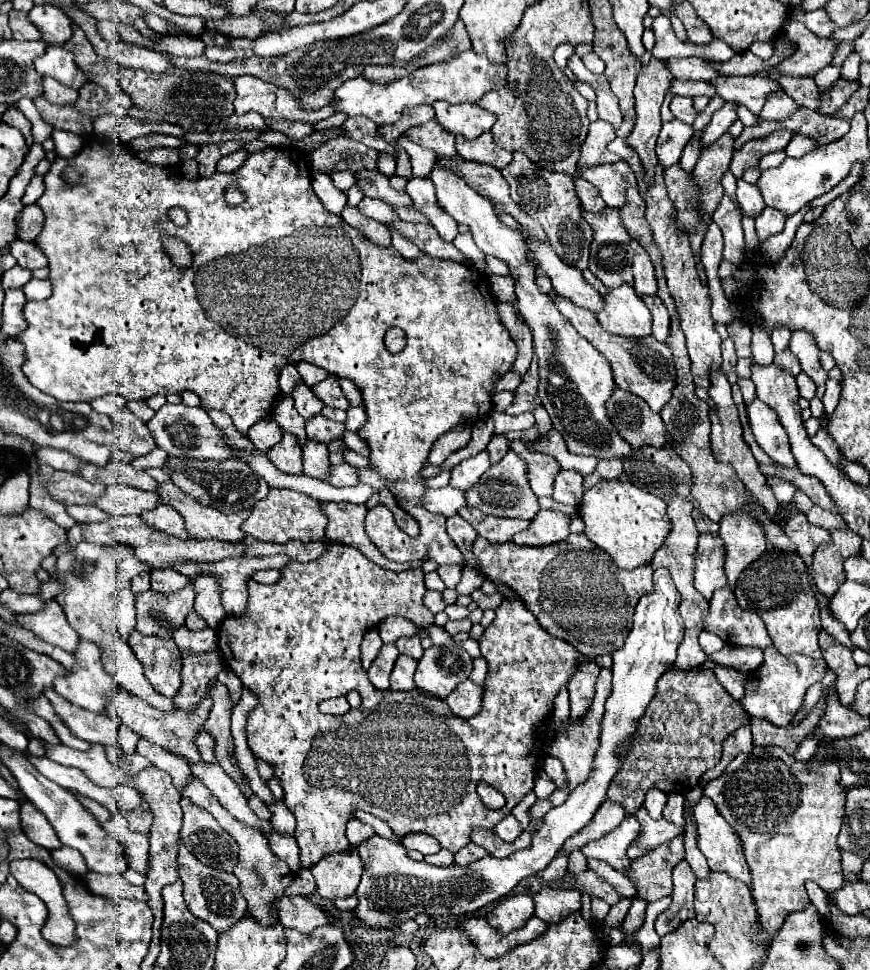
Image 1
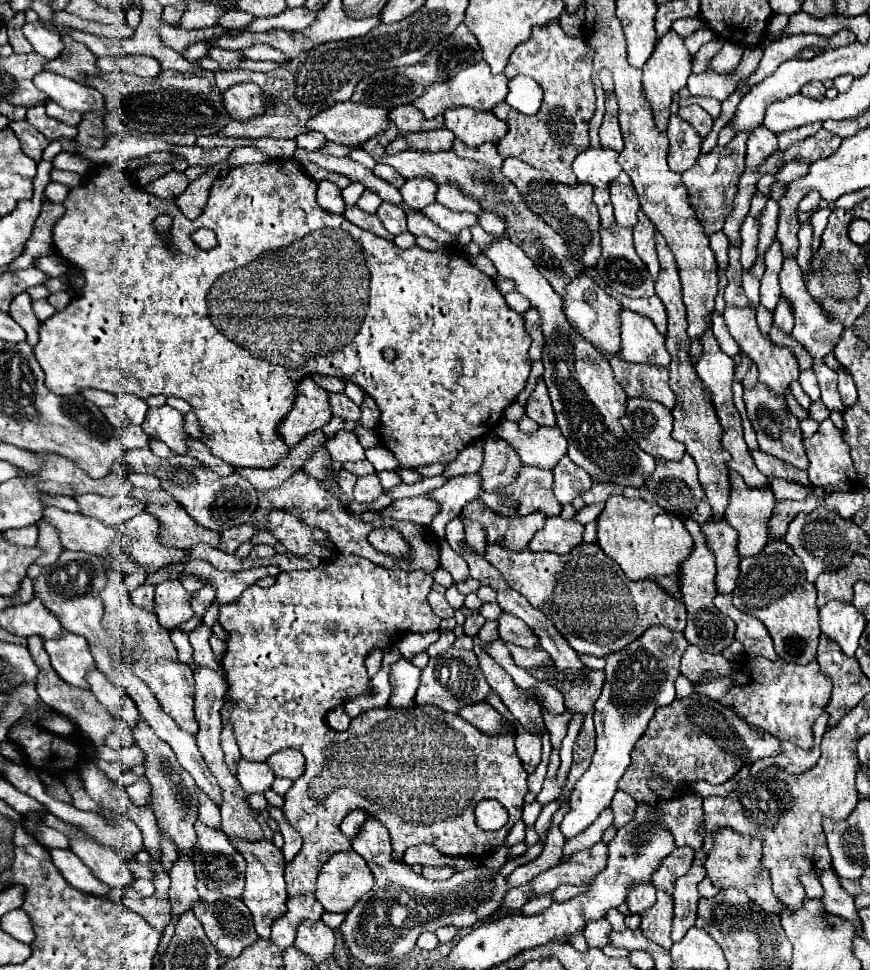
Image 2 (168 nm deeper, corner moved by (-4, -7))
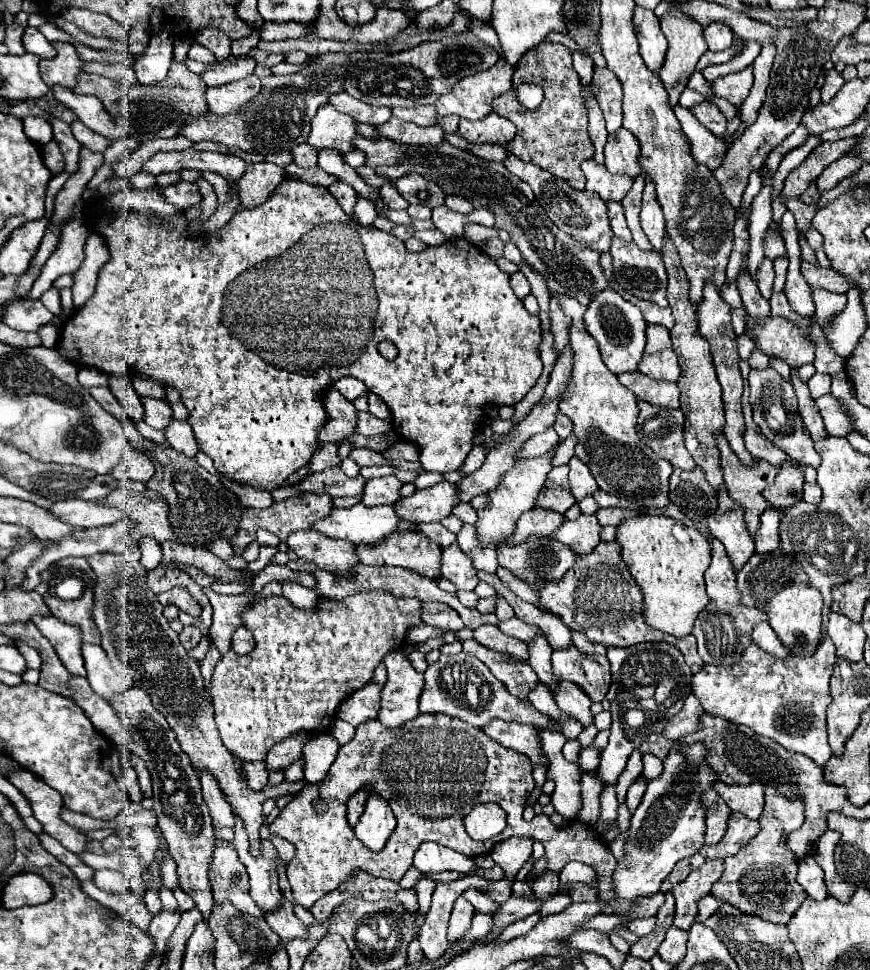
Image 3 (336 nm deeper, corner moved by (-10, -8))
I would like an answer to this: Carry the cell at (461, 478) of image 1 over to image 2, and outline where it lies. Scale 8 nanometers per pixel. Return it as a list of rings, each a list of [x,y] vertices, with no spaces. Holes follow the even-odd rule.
[[[467,473],[467,475],[451,477],[443,487],[435,489],[435,491],[429,493],[429,495],[433,495],[433,499],[441,505],[441,511],[439,511],[439,515],[433,519],[431,527],[433,527],[435,535],[437,535],[439,539],[443,539],[443,537],[445,537],[445,525],[447,525],[451,519],[455,519],[469,501],[475,501],[475,499],[481,495],[481,475],[479,475],[479,473]]]

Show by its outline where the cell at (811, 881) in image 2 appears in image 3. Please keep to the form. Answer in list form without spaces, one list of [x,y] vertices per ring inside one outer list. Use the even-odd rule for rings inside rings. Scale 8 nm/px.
[[[809,856],[805,860],[799,862],[799,872],[797,872],[797,882],[803,886],[803,890],[815,898],[815,900],[823,900],[827,898],[827,886],[823,880],[823,870],[821,866]]]

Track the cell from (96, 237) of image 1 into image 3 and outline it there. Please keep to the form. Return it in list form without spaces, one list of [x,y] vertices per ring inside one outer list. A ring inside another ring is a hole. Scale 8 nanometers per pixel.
[[[285,178],[265,204],[253,210],[237,212],[229,220],[229,224],[223,226],[221,232],[215,236],[185,240],[179,234],[169,234],[169,238],[165,238],[159,234],[159,222],[155,214],[119,214],[111,210],[101,212],[101,208],[99,216],[91,223],[90,230],[105,234],[111,250],[111,260],[99,272],[99,284],[95,288],[95,294],[81,308],[77,308],[75,316],[65,324],[57,350],[77,366],[93,366],[109,376],[125,376],[125,372],[135,370],[167,386],[175,386],[181,394],[181,402],[189,410],[187,422],[193,428],[199,450],[213,460],[213,466],[223,476],[239,484],[255,486],[261,490],[275,490],[283,484],[287,476],[291,476],[311,460],[317,448],[319,430],[327,422],[323,394],[327,394],[327,388],[331,388],[343,376],[361,378],[367,384],[367,388],[389,406],[393,430],[405,440],[419,444],[419,462],[423,470],[443,474],[459,470],[459,466],[463,466],[463,460],[473,448],[473,438],[481,426],[479,422],[483,422],[483,406],[515,406],[531,390],[531,386],[537,382],[541,374],[539,316],[531,316],[525,310],[523,302],[515,296],[509,284],[509,274],[505,274],[497,266],[495,258],[487,256],[483,250],[475,248],[465,238],[451,238],[441,246],[425,248],[423,252],[413,254],[393,234],[361,226],[357,220],[353,228],[353,218],[341,210],[337,200],[323,186],[313,186],[301,180]],[[303,234],[309,234],[309,240],[303,240]],[[381,340],[391,340],[399,348],[397,360],[389,362],[377,352],[377,344]]]

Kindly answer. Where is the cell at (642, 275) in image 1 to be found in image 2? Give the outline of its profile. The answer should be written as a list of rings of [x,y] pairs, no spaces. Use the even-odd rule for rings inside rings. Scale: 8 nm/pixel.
[[[643,211],[637,213],[639,221],[633,227],[633,243],[635,251],[641,257],[641,261],[647,265],[649,275],[655,279],[659,273],[659,261],[657,261],[657,251],[655,251],[655,239],[653,239],[653,223],[645,217]]]

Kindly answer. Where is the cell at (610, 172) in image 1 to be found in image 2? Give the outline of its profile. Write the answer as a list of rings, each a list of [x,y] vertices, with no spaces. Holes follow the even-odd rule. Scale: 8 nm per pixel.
[[[621,173],[613,185],[609,185],[611,191],[611,203],[613,213],[619,225],[633,227],[637,223],[637,211],[639,211],[639,199],[633,189],[633,183],[627,173]]]

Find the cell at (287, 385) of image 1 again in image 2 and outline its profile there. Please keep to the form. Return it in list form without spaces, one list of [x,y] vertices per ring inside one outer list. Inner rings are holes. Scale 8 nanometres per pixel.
[[[303,377],[297,383],[297,397],[293,409],[283,419],[279,435],[287,447],[297,445],[307,433],[321,429],[331,419],[327,391],[321,389],[311,377]]]

